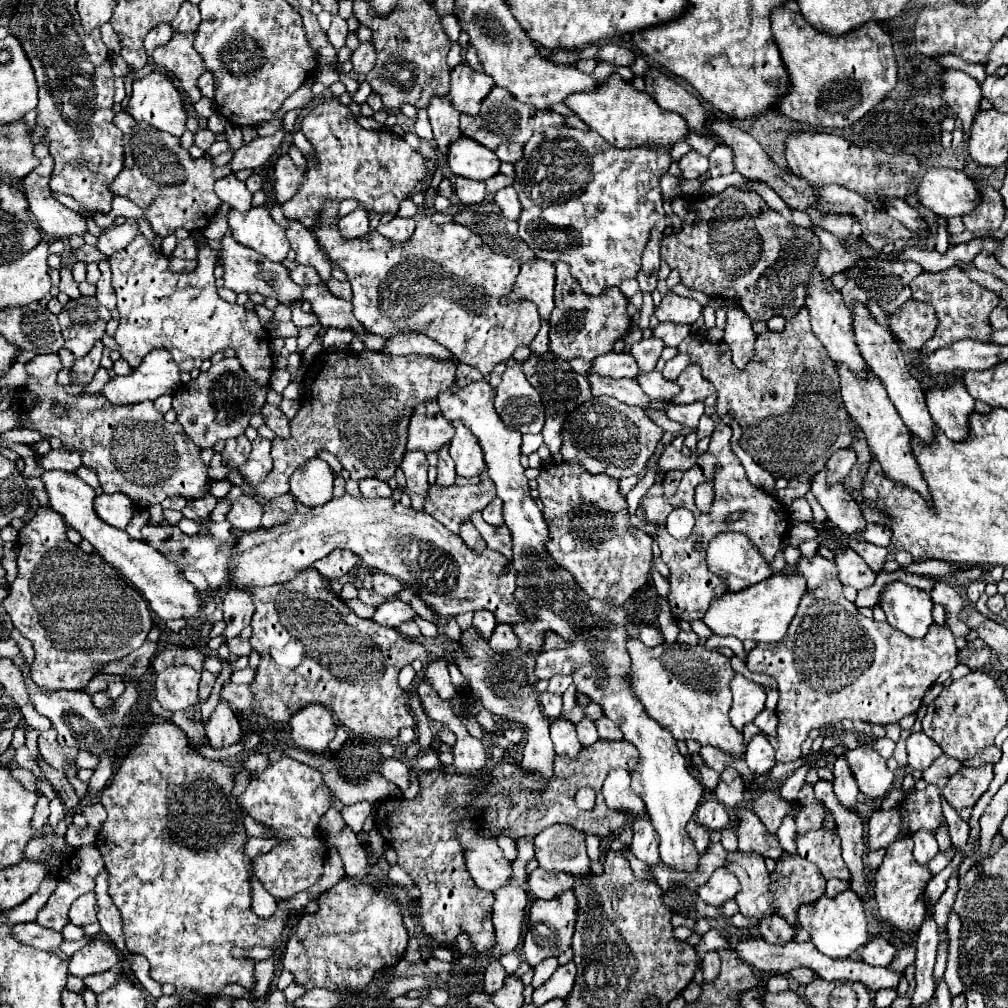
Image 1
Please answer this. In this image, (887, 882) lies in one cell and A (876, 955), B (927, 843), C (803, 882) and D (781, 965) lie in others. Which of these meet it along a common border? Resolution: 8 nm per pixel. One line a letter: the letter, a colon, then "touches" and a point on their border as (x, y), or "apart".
A: touches (893, 958)
B: touches (913, 854)
C: apart
D: touches (894, 970)

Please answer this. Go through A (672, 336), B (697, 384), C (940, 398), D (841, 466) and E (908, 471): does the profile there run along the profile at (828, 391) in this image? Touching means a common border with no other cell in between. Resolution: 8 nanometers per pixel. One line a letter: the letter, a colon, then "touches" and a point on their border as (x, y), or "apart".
A: touches (683, 338)
B: touches (703, 375)
C: apart
D: touches (836, 451)
E: touches (841, 397)

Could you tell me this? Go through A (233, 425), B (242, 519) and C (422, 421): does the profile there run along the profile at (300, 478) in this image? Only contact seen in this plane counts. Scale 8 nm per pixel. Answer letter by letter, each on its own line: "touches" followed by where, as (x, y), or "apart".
A: apart
B: apart
C: apart

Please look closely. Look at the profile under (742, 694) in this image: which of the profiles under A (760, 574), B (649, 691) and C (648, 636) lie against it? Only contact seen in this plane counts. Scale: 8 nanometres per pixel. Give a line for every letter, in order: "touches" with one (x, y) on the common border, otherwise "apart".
A: apart
B: touches (730, 705)
C: apart

